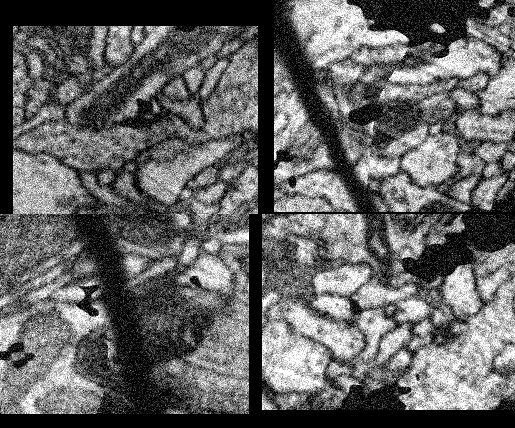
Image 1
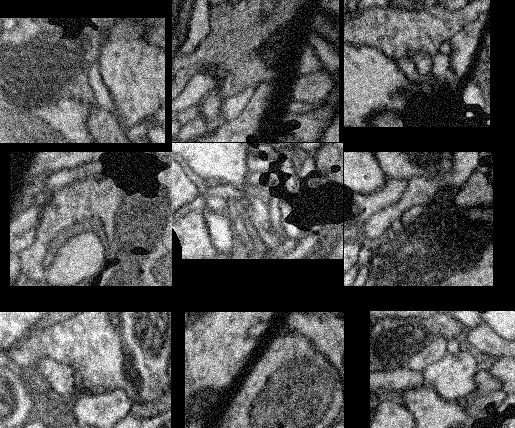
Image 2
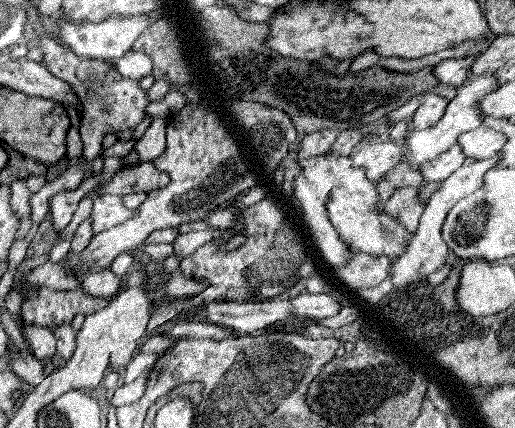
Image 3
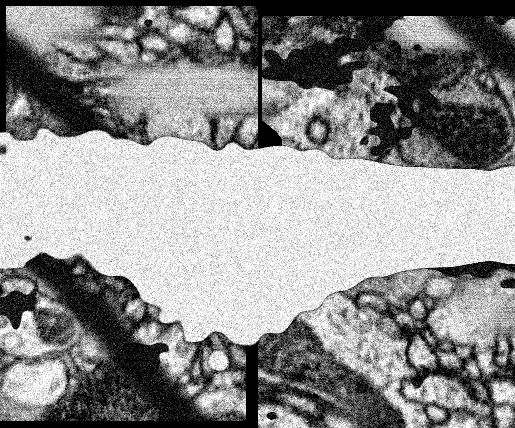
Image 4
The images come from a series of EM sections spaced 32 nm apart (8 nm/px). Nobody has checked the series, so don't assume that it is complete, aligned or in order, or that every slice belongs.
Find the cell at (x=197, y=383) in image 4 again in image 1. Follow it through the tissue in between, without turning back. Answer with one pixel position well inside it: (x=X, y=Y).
(x=446, y=398)

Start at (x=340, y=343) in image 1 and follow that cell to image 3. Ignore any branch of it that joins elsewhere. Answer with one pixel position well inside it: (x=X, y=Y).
(x=33, y=78)

